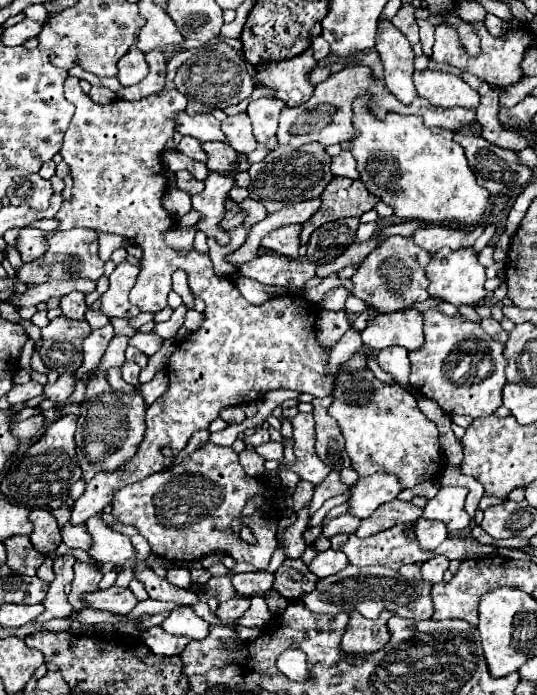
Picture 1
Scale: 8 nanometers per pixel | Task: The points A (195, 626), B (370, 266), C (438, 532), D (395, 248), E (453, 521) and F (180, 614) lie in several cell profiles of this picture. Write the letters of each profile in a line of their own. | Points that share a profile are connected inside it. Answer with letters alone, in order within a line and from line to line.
A F
B D
C
E

